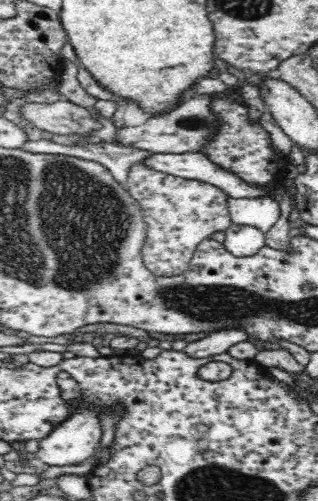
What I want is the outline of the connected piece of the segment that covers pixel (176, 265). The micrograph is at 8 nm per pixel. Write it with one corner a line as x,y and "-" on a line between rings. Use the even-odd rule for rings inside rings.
134,164
129,170
126,189
138,201
143,212
147,237
141,252
144,265
155,276
176,277
183,274
202,240
232,226
227,194
207,182
175,177

